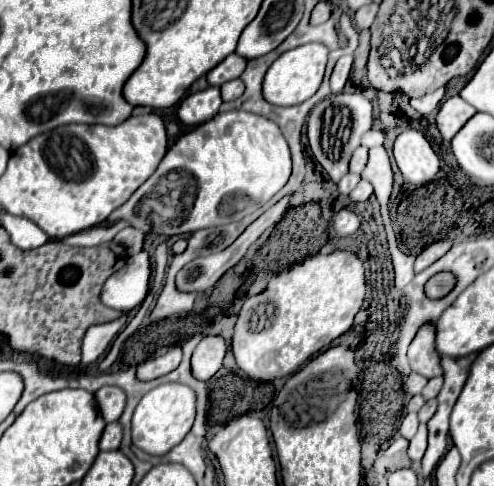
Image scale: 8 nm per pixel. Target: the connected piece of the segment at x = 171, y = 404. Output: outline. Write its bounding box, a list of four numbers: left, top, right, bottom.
[132,384,196,456]

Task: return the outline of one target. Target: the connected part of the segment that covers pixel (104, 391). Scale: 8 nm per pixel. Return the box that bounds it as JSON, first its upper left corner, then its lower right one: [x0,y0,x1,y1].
[94,386,126,424]

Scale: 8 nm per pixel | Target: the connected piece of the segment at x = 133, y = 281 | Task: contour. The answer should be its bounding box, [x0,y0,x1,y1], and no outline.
[100,250,150,312]

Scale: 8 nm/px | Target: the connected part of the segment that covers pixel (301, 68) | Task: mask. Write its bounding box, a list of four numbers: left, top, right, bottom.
[262,44,328,106]

